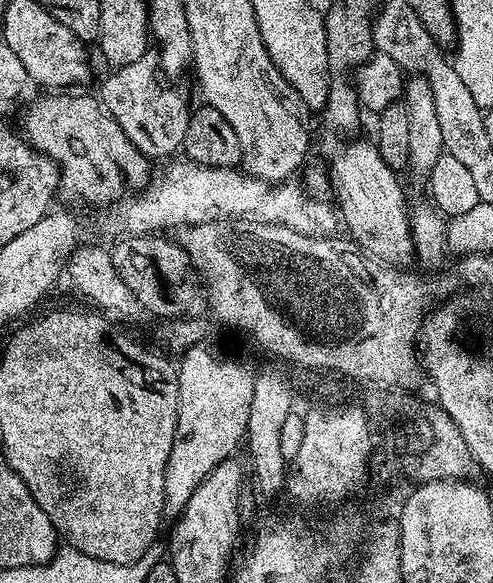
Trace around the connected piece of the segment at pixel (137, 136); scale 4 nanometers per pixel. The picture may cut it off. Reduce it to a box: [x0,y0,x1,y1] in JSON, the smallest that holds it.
[97,56,192,160]

